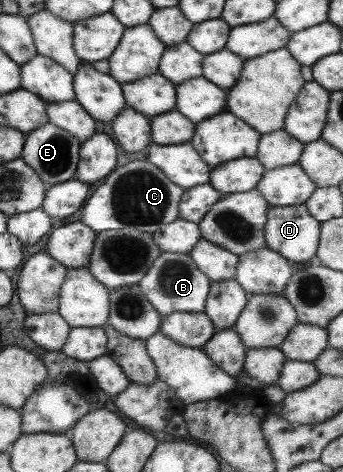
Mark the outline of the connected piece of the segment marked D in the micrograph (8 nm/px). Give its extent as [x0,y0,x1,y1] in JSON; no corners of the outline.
[264,204,320,263]

